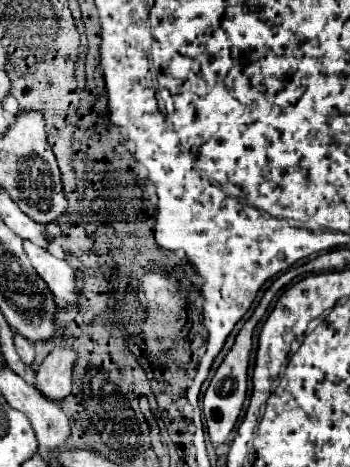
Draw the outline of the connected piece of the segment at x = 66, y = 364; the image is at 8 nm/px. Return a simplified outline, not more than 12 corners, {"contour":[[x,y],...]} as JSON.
{"contour":[[54,348],[36,370],[52,400],[72,392],[76,350]]}

